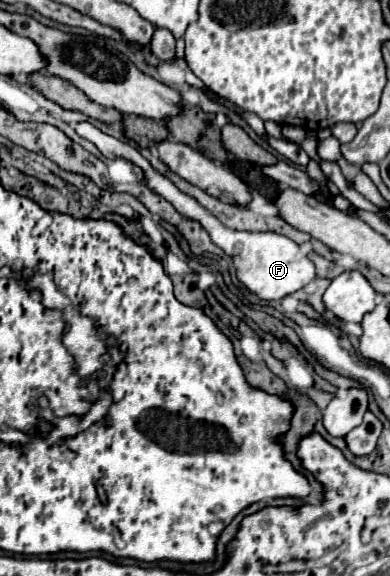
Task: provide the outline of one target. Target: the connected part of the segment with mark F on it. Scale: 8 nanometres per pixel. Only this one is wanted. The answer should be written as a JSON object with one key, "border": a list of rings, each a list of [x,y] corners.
{"border":[[[78,123],[76,131],[80,137],[92,141],[104,157],[108,159],[126,159],[130,163],[134,163],[136,167],[142,169],[144,173],[144,183],[150,187],[150,191],[158,193],[160,197],[164,197],[168,203],[174,205],[174,209],[182,215],[188,217],[192,221],[198,221],[200,225],[204,225],[204,229],[208,231],[210,239],[214,245],[218,245],[228,257],[232,257],[232,263],[236,267],[236,277],[240,283],[244,283],[256,297],[260,297],[262,301],[274,301],[274,299],[282,299],[286,295],[292,295],[294,291],[302,289],[306,283],[310,283],[312,279],[316,279],[316,269],[314,263],[300,251],[298,243],[294,243],[292,239],[272,233],[272,231],[264,231],[264,233],[252,233],[252,231],[236,231],[236,229],[228,229],[226,225],[222,225],[216,217],[212,217],[212,213],[208,213],[194,197],[188,197],[186,193],[182,193],[168,177],[160,175],[134,147],[102,133],[100,129],[96,129],[90,123]]]}

